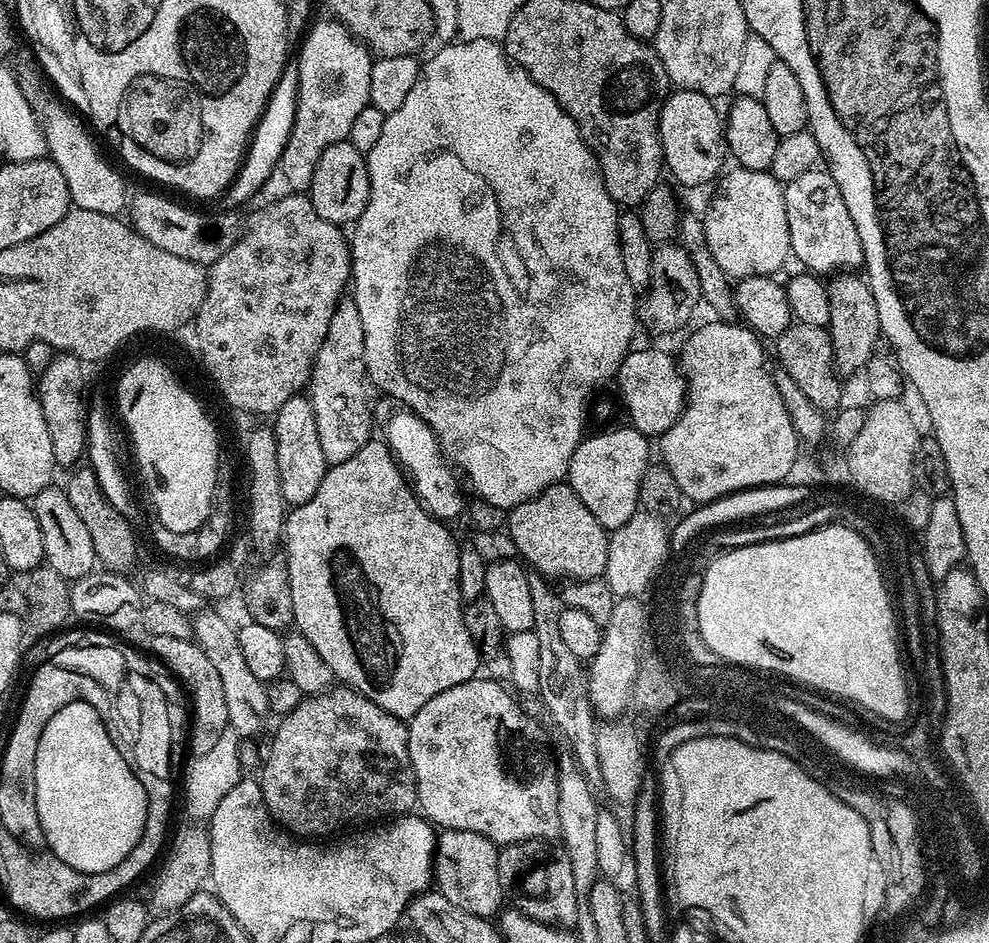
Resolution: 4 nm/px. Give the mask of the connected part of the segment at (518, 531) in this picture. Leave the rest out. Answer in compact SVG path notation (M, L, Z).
M567 482L551 484L549 488L542 490L534 498L511 509L506 516L507 528L513 546L520 551L519 559L529 569L539 572L545 578L565 576L563 578L565 581L575 582L577 580L594 580L604 575L608 557L609 533L598 522L598 518L594 518L594 514L590 514L590 510L586 510L582 498L578 498L578 494L574 494L574 490Z

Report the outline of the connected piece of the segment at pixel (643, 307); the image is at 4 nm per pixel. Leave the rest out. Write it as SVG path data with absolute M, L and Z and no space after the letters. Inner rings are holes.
M669 242L667 244L657 244L651 249L652 269L646 295L638 308L638 320L641 325L644 324L652 332L672 332L675 328L680 328L696 312L696 304L701 303L700 287L698 286L698 274L694 271L694 262L690 260L690 254L679 242Z

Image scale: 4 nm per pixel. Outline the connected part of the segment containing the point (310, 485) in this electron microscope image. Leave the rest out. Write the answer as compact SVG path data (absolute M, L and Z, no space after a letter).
M304 394L286 398L286 402L282 402L282 406L274 413L275 420L276 424L271 425L271 430L278 450L278 478L282 482L282 498L288 506L305 504L314 498L326 471L312 403Z

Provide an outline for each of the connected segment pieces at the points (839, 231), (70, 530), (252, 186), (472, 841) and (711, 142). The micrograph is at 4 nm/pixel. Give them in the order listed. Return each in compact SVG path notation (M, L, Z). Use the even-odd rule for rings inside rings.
M813 170L784 185L786 222L790 226L791 255L801 260L813 274L836 274L841 270L856 270L864 263L862 242L854 230L854 218L846 210L846 201L831 172Z
M56 482L47 484L38 490L36 496L31 497L30 503L34 518L38 518L38 530L42 530L44 564L69 582L93 572L98 564L94 541L90 539L90 530L86 530L74 506L70 506L70 498L64 493L63 487Z
M295 62L284 65L284 73L278 78L274 90L270 94L268 104L260 116L248 145L247 153L236 179L224 189L222 201L228 208L236 208L244 204L271 176L277 171L282 150L286 146L286 138L290 138L290 130L294 126L294 114L296 113L296 99L298 98L298 66Z
M453 828L443 829L436 837L434 857L434 884L445 896L462 910L475 916L492 918L505 903L504 887L498 882L498 854L500 848L493 840L482 834L459 832Z
M672 90L660 111L660 141L667 175L672 175L678 183L685 184L688 188L696 188L699 184L711 185L725 167L726 145L722 112L712 104L715 103L711 96Z

